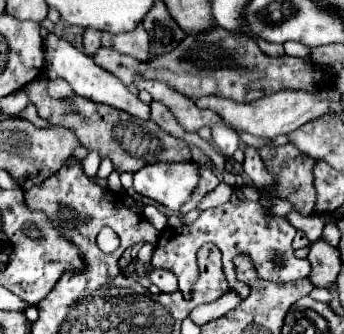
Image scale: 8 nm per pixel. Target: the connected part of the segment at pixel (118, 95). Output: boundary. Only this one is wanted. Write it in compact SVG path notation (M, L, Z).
M50 32L46 38L44 38L44 70L46 70L46 76L48 78L62 78L66 80L76 94L88 98L88 100L94 100L94 102L100 102L100 104L108 104L112 108L120 108L136 118L142 118L142 120L148 120L150 118L150 108L140 102L140 98L132 92L128 92L128 88L124 84L120 84L120 80L116 80L116 76L112 76L110 72L104 72L104 68L96 66L94 60L84 54L82 50L78 50L72 42L56 36L54 32Z

